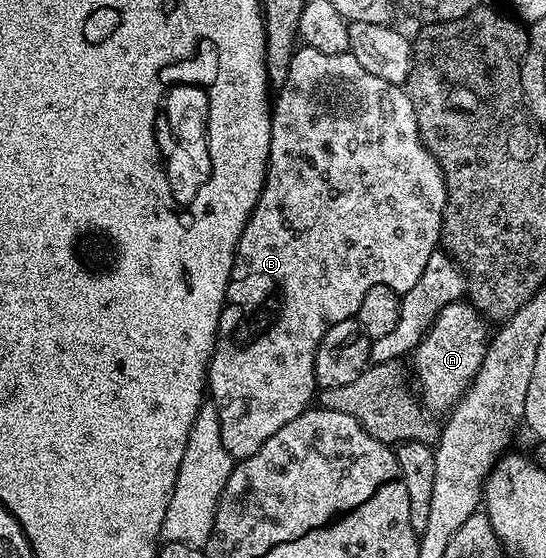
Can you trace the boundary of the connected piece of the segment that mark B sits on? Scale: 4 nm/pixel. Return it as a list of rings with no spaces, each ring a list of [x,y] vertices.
[[[305,46],[299,47],[288,66],[288,78],[284,78],[282,87],[277,89],[276,95],[272,100],[272,111],[270,113],[270,162],[266,166],[266,181],[260,190],[260,198],[250,212],[248,222],[244,226],[244,234],[240,234],[240,242],[234,246],[234,265],[230,271],[230,280],[226,284],[226,302],[222,306],[214,352],[210,356],[208,396],[218,408],[218,413],[220,414],[220,438],[224,438],[224,450],[228,450],[228,454],[234,457],[235,461],[240,461],[252,454],[256,454],[256,450],[260,450],[260,446],[264,446],[264,442],[268,442],[268,438],[272,438],[272,434],[276,434],[276,430],[280,430],[280,426],[288,426],[288,422],[292,422],[292,418],[296,418],[300,413],[311,407],[312,401],[316,396],[314,359],[316,358],[318,344],[324,338],[326,329],[336,326],[336,322],[344,322],[357,317],[360,310],[360,302],[364,302],[364,294],[368,294],[368,290],[372,286],[383,284],[388,286],[388,290],[399,294],[412,290],[412,286],[416,286],[416,281],[420,279],[420,274],[424,274],[424,266],[428,263],[428,258],[432,258],[432,254],[439,247],[442,236],[442,211],[445,205],[446,183],[442,178],[442,171],[437,162],[434,161],[430,152],[423,147],[422,140],[418,137],[418,127],[416,126],[416,118],[409,95],[401,87],[384,82],[380,78],[376,78],[374,74],[368,74],[368,70],[364,70],[362,60],[353,51],[341,52],[340,54],[320,54],[320,50],[312,50]]]

